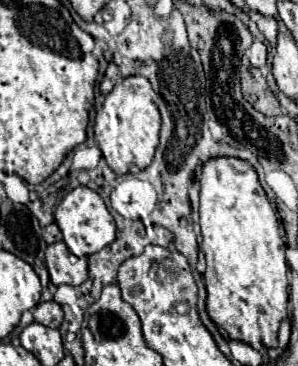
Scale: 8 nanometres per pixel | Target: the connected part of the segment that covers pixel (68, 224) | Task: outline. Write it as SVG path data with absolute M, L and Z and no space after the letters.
M75 187L57 207L55 211L55 223L59 225L63 233L63 241L67 243L69 251L77 257L93 255L95 251L101 251L103 247L111 245L115 241L115 219L105 207L105 201L89 187Z

